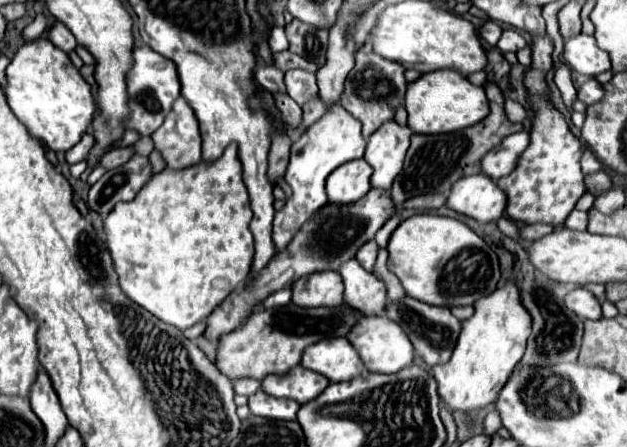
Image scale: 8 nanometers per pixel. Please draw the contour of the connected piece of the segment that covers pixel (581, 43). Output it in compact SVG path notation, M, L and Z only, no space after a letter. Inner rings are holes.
M585 33L565 39L563 57L575 71L589 75L589 77L595 77L595 75L611 69L609 53L599 49L595 43L595 37L585 35Z

